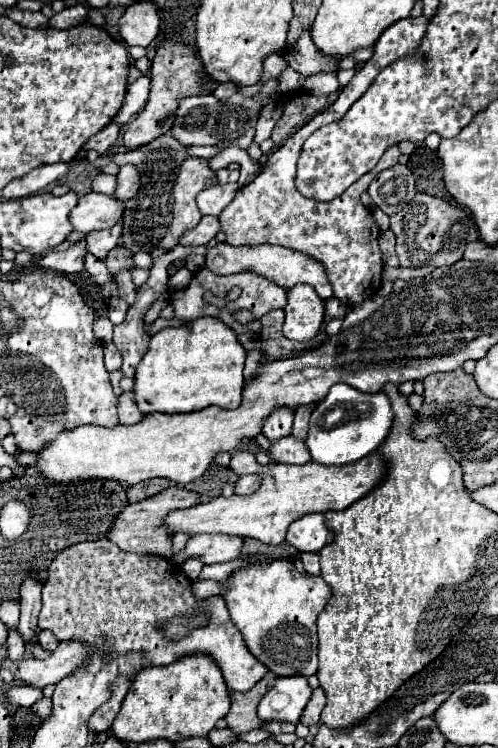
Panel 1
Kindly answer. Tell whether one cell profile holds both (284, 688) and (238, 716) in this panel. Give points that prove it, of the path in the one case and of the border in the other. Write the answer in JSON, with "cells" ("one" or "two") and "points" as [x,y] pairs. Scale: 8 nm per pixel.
{"cells":"two","points":[[264,722],[259,717],[258,706],[259,703],[263,700],[263,697],[271,690],[271,687],[275,685],[278,677]]}

